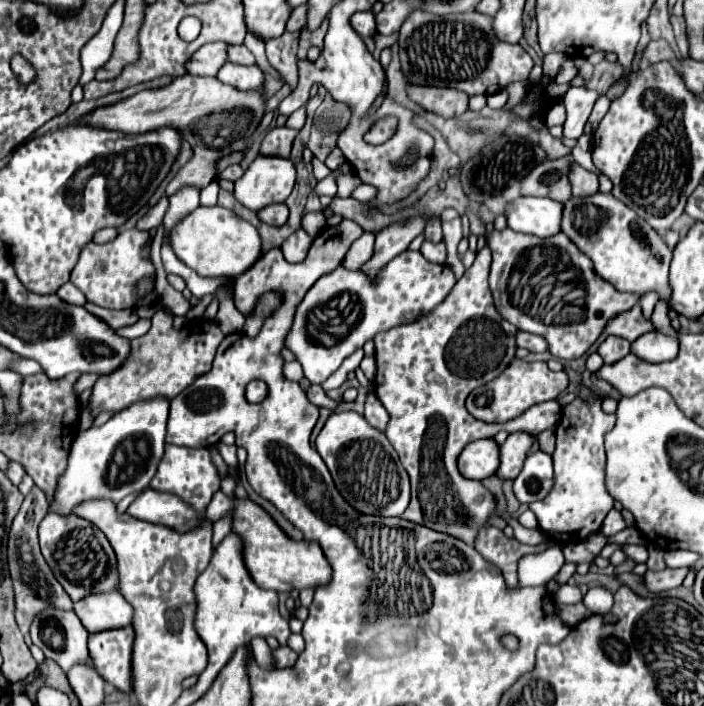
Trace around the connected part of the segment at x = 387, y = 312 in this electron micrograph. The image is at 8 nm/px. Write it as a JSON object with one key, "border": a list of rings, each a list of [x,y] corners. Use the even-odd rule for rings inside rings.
{"border":[[[411,249],[379,269],[375,281],[363,271],[351,271],[339,265],[307,291],[295,313],[295,325],[287,335],[287,347],[297,355],[309,383],[321,385],[339,369],[345,357],[361,349],[377,333],[415,323],[419,317],[431,313],[431,309],[443,303],[455,283],[457,279],[451,267],[435,265],[421,251]]]}

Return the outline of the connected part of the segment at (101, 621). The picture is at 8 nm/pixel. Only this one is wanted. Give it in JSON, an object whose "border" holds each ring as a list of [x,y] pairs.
{"border":[[[119,591],[91,595],[83,601],[77,601],[75,613],[79,615],[89,633],[127,627],[133,621],[133,607]]]}

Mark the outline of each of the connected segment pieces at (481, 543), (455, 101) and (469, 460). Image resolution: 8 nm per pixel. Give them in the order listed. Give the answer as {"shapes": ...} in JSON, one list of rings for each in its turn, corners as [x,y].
{"shapes":[[[[491,525],[479,531],[479,541],[475,543],[475,549],[503,571],[511,587],[517,587],[517,559],[525,553],[543,551],[535,545],[523,545],[517,539],[507,539],[501,529]]],[[[407,87],[407,95],[427,113],[435,113],[441,117],[459,117],[469,109],[469,95],[457,89]]],[[[477,439],[459,455],[459,471],[467,479],[483,479],[499,469],[499,445],[495,439]]]]}

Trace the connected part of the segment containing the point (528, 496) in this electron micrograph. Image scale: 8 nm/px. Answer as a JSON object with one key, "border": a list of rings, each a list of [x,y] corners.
{"border":[[[537,451],[525,459],[525,465],[515,479],[513,491],[521,503],[533,503],[541,497],[547,497],[553,483],[553,459],[549,453]]]}

